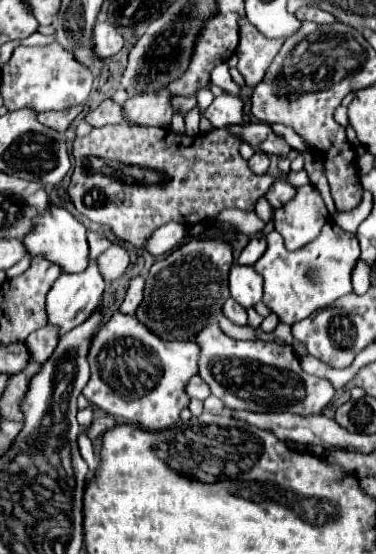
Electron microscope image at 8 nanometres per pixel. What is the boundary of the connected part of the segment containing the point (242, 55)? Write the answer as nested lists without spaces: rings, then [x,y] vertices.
[[[244,16],[238,21],[240,40],[237,46],[239,54],[239,72],[245,76],[245,82],[249,88],[253,88],[257,82],[263,80],[263,74],[267,66],[273,62],[275,54],[283,46],[281,40],[269,40],[265,38],[255,26],[249,24],[249,20]]]

